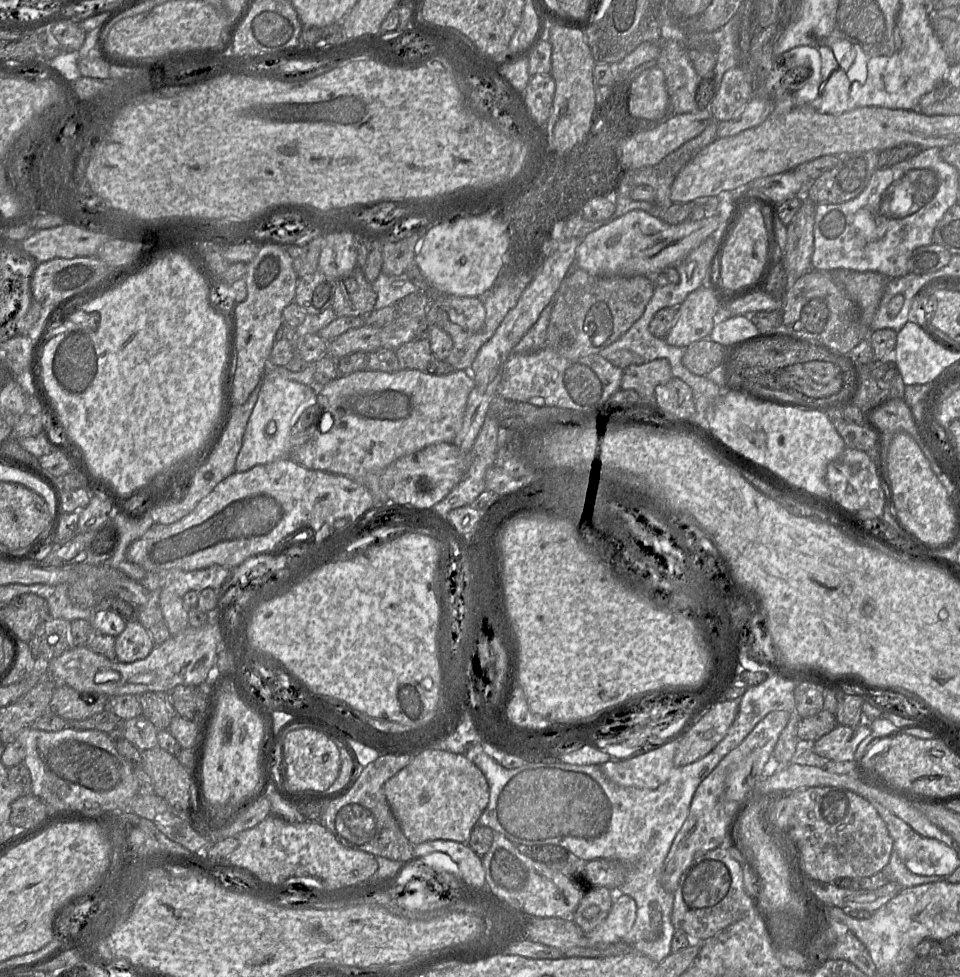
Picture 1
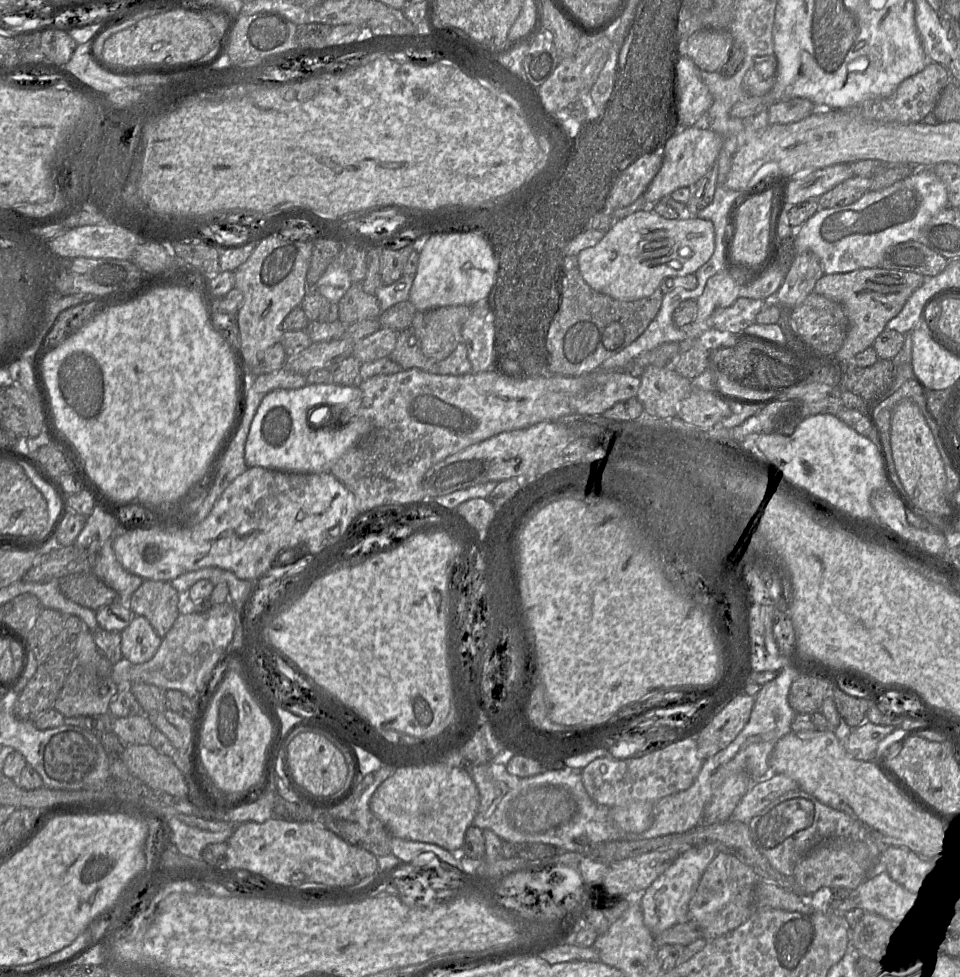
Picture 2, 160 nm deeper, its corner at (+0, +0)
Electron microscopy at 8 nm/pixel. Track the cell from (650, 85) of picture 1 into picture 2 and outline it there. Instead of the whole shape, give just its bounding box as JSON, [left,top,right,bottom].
[675,56,713,127]

